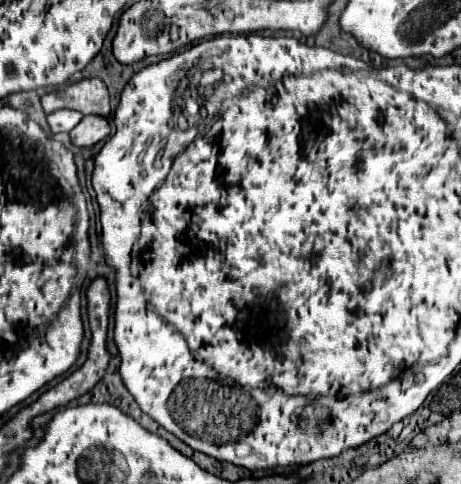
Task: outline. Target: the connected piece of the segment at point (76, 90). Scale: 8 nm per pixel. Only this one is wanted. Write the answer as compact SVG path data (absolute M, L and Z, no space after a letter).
M83 79L79 83L67 85L65 89L51 91L41 97L41 105L45 113L53 113L57 109L75 109L83 115L103 115L111 113L109 91L101 79Z

